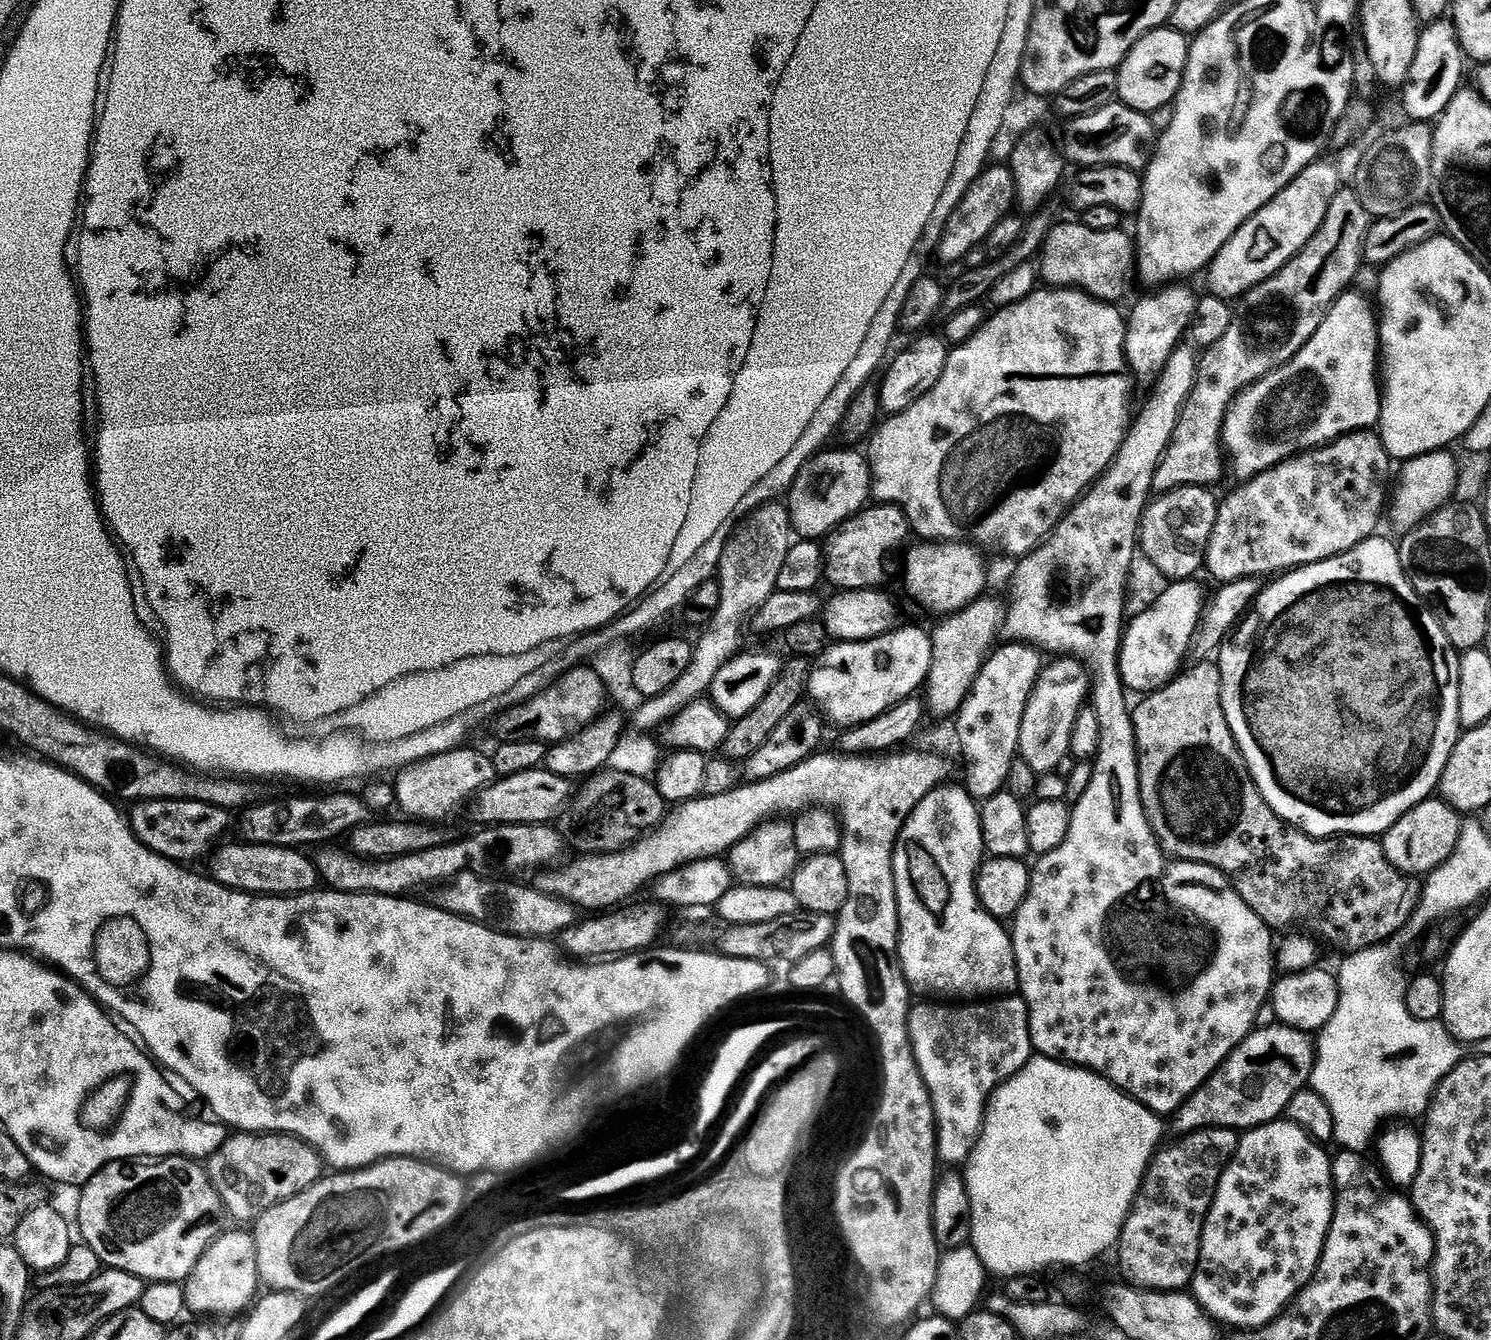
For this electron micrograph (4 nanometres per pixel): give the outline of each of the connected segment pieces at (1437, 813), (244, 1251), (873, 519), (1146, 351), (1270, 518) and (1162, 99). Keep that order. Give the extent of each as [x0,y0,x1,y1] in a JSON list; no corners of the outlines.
[[1382,798,1462,878],[182,1231,262,1316],[823,503,910,590],[1127,286,1199,380],[1206,430,1394,585],[1119,26,1190,114]]

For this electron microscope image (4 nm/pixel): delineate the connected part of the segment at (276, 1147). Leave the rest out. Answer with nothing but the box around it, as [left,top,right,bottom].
[206,1136,326,1217]

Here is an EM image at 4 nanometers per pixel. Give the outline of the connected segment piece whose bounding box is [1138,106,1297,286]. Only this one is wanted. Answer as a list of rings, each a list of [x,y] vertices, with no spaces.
[[[1182,106],[1182,110],[1175,110],[1173,115],[1172,125],[1165,130],[1160,136],[1160,145],[1156,148],[1156,157],[1151,157],[1150,163],[1147,165],[1146,171],[1143,173],[1143,193],[1142,203],[1139,205],[1140,210],[1140,244],[1138,240],[1138,276],[1145,280],[1148,284],[1160,284],[1159,286],[1168,286],[1173,282],[1180,282],[1183,276],[1192,276],[1195,272],[1203,273],[1205,269],[1209,267],[1209,264],[1215,259],[1216,255],[1226,246],[1228,240],[1233,239],[1237,234],[1236,231],[1247,222],[1248,219],[1255,217],[1257,214],[1263,212],[1273,203],[1276,197],[1279,197],[1280,193],[1284,191],[1289,183],[1295,180],[1297,177],[1294,174],[1270,174],[1270,180],[1274,182],[1274,186],[1270,186],[1260,174],[1258,174],[1258,168],[1260,168],[1260,152],[1256,152],[1256,132],[1246,132],[1244,136],[1228,136],[1226,130],[1216,130],[1216,138],[1212,140],[1212,144],[1190,144],[1190,142],[1200,142],[1200,138],[1194,138],[1190,136],[1190,128],[1194,132],[1198,132],[1198,136],[1202,134],[1204,136],[1204,128],[1202,128],[1202,120],[1198,122],[1198,130],[1196,130],[1196,118],[1198,114],[1194,114],[1194,110],[1190,106]]]

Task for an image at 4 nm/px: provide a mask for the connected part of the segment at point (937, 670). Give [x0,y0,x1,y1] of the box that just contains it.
[927,598,1005,690]

